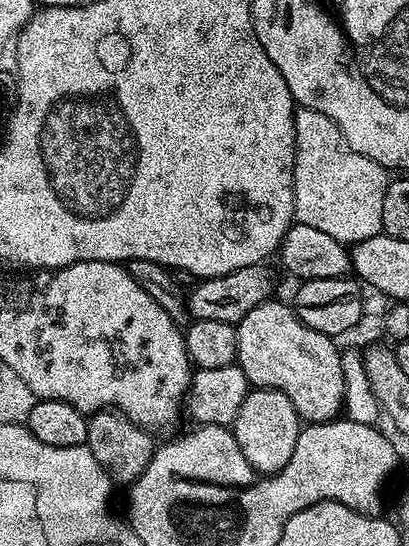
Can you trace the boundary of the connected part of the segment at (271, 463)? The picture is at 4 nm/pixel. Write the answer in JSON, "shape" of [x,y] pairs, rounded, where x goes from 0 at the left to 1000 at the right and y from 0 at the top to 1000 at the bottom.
{"shape":[[[616,711],[599,738],[589,738],[589,753],[579,753],[570,791],[579,819],[589,819],[589,833],[599,833],[604,846],[628,864],[660,870],[687,863],[697,848],[716,841],[733,784],[731,755],[716,745],[707,723],[697,723],[685,712]]]}

